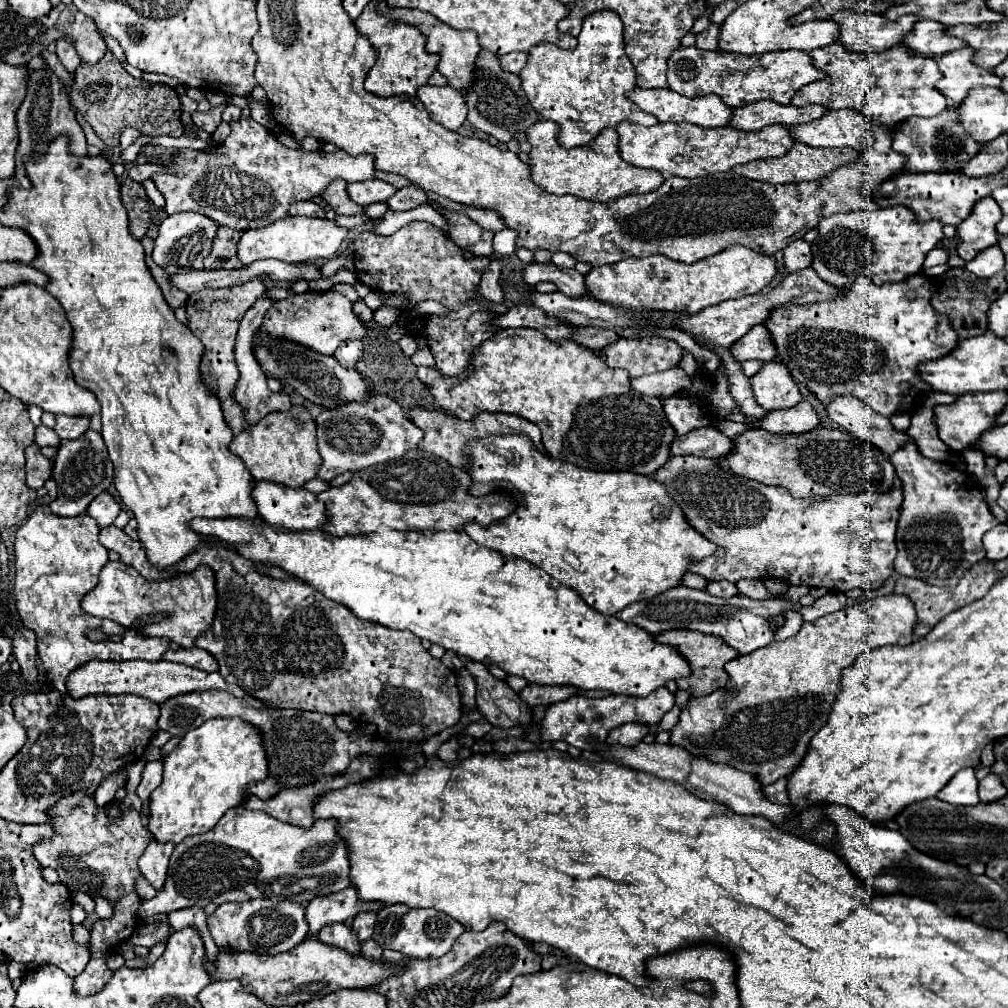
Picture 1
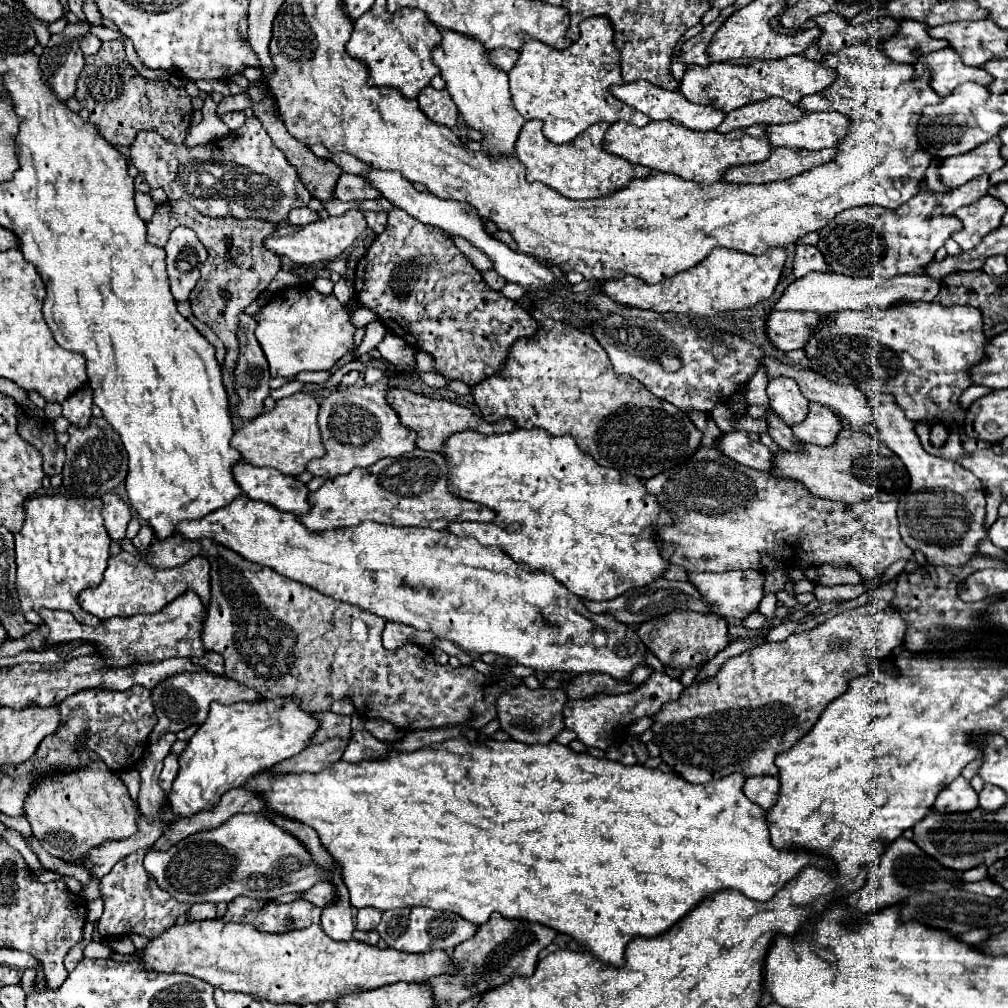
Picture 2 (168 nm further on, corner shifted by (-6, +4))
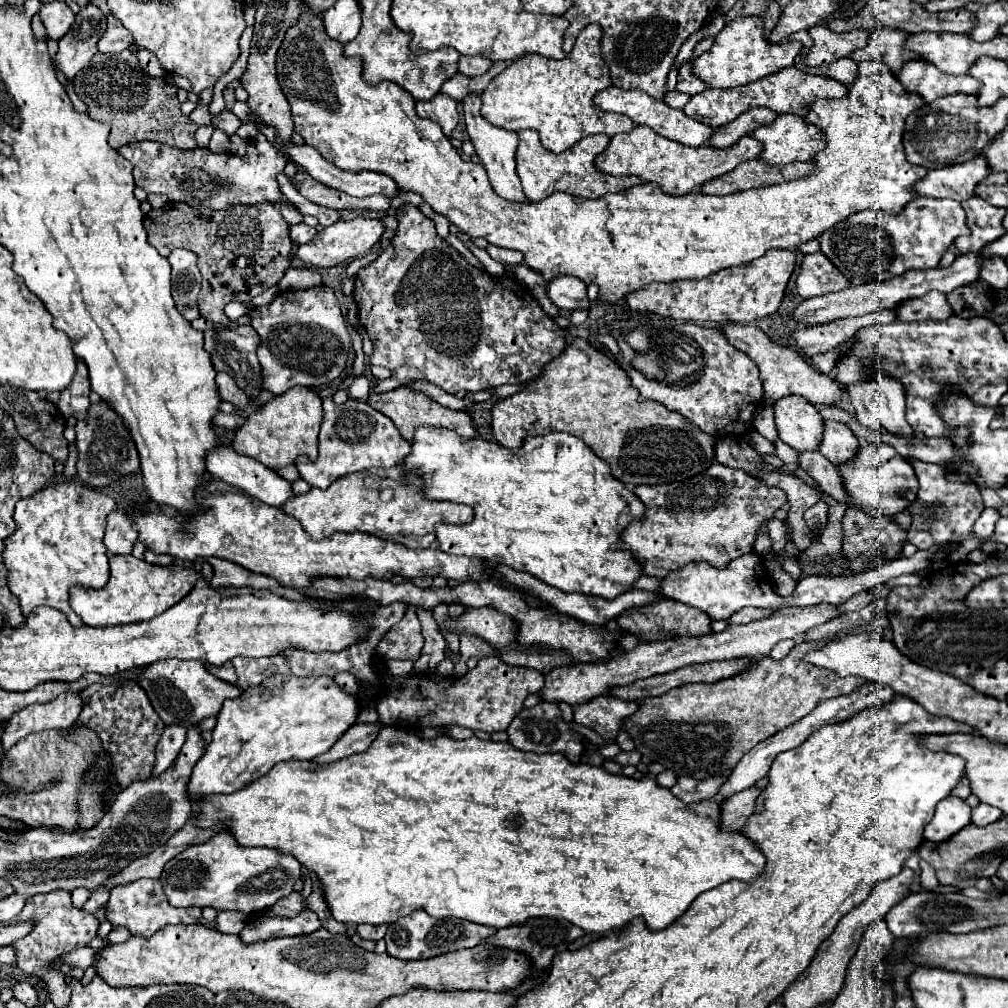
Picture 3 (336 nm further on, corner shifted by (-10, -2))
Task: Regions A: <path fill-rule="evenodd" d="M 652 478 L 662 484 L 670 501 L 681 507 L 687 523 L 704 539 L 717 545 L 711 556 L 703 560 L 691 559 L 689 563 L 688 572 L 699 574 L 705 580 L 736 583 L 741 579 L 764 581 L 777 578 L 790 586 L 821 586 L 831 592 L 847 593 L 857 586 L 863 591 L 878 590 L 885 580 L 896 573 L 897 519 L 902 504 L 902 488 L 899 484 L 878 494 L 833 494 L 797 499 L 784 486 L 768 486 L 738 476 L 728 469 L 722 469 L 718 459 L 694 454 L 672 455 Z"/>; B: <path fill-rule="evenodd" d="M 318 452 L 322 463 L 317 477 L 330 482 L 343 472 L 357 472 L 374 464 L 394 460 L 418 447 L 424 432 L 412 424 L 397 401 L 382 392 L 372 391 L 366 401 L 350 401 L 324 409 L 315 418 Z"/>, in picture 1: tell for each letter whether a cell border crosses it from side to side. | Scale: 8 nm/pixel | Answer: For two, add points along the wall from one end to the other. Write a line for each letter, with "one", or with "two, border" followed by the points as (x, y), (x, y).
A: one
B: one

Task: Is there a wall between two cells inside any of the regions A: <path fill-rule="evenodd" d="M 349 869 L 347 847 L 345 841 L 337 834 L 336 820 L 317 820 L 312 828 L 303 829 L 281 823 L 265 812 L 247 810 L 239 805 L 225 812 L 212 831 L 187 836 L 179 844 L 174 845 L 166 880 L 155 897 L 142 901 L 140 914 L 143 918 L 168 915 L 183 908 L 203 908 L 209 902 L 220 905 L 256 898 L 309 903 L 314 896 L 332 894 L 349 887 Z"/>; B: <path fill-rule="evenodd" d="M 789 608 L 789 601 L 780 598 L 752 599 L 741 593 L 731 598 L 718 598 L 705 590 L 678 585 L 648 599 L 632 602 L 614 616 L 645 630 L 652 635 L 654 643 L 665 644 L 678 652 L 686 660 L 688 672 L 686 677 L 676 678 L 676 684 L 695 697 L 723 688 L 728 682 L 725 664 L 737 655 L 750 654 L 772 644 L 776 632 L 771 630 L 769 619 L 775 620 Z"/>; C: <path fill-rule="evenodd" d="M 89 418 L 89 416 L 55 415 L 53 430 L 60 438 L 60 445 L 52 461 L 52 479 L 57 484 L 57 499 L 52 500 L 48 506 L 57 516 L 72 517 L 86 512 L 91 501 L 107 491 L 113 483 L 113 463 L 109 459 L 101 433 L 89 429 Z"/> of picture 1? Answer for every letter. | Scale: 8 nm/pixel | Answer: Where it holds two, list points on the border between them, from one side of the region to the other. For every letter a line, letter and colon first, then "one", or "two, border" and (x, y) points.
A: one
B: two, border (652, 635), (671, 628), (690, 628), (718, 635), (739, 654)
C: two, border (88, 429), (72, 439), (60, 440)

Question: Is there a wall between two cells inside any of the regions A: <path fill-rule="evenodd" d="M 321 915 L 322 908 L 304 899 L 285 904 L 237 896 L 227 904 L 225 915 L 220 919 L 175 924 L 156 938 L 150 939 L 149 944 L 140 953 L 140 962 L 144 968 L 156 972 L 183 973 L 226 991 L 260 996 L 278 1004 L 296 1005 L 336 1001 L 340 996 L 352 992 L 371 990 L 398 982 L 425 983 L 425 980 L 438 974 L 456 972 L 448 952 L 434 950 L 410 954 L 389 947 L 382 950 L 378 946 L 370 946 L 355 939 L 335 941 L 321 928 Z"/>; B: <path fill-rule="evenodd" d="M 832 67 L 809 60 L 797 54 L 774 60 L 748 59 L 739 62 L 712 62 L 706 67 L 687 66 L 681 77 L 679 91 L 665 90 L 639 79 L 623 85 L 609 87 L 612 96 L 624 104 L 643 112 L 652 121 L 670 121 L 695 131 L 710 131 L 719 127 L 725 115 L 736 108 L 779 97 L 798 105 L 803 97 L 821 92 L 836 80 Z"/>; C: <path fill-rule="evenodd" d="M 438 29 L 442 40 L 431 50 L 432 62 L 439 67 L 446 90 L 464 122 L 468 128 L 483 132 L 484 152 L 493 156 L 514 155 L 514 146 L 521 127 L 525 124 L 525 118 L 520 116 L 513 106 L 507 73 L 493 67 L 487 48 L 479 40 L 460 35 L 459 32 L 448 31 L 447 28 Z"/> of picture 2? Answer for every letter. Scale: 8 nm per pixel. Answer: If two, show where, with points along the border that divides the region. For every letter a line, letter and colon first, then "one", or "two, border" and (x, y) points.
A: two, border (219, 919), (251, 924), (268, 933), (319, 925)
B: two, border (680, 90), (680, 93), (688, 100), (709, 103), (725, 113)
C: one

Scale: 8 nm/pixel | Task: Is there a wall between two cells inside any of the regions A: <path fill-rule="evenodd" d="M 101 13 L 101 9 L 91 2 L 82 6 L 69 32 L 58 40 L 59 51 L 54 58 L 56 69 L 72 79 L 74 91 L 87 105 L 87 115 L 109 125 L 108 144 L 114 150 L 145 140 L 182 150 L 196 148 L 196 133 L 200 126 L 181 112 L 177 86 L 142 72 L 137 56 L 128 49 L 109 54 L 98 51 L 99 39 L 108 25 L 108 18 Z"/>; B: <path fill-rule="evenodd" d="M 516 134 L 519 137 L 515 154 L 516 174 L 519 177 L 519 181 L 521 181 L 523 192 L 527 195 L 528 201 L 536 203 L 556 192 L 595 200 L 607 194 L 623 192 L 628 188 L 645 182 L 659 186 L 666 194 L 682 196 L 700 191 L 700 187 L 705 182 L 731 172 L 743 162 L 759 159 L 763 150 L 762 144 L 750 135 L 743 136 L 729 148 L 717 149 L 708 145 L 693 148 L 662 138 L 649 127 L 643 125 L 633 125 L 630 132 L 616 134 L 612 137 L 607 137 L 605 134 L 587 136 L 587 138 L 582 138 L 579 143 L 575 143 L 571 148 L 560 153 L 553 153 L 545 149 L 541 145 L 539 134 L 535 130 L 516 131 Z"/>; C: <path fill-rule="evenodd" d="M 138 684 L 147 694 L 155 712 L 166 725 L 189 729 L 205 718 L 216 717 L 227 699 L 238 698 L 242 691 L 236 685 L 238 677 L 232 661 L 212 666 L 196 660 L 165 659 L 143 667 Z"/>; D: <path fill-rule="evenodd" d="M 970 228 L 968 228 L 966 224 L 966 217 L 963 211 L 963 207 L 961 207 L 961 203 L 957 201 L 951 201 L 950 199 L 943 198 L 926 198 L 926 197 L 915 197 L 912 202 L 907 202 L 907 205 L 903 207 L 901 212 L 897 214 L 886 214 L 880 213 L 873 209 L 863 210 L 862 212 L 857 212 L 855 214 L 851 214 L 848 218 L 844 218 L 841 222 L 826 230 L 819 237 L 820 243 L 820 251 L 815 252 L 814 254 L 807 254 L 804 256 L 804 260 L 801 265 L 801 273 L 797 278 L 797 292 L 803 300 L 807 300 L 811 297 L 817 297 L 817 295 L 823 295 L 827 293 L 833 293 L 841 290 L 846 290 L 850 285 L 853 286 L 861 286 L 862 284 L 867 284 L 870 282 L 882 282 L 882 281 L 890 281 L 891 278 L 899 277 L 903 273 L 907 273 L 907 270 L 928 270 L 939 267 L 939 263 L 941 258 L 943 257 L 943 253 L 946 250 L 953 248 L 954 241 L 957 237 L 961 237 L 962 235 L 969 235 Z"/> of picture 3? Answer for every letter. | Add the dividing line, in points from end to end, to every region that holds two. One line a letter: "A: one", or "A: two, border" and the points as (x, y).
A: two, border (97, 50), (88, 61), (88, 64), (71, 78)
B: two, border (610, 137), (593, 164), (610, 175), (636, 175), (643, 182)
C: two, border (204, 663), (204, 666), (220, 680), (235, 685)
D: two, border (820, 250), (835, 267), (850, 284)

